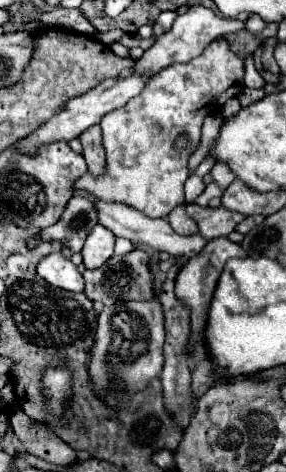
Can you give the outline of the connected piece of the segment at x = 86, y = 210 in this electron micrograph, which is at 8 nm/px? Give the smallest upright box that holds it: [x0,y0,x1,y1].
[27,196,97,252]

